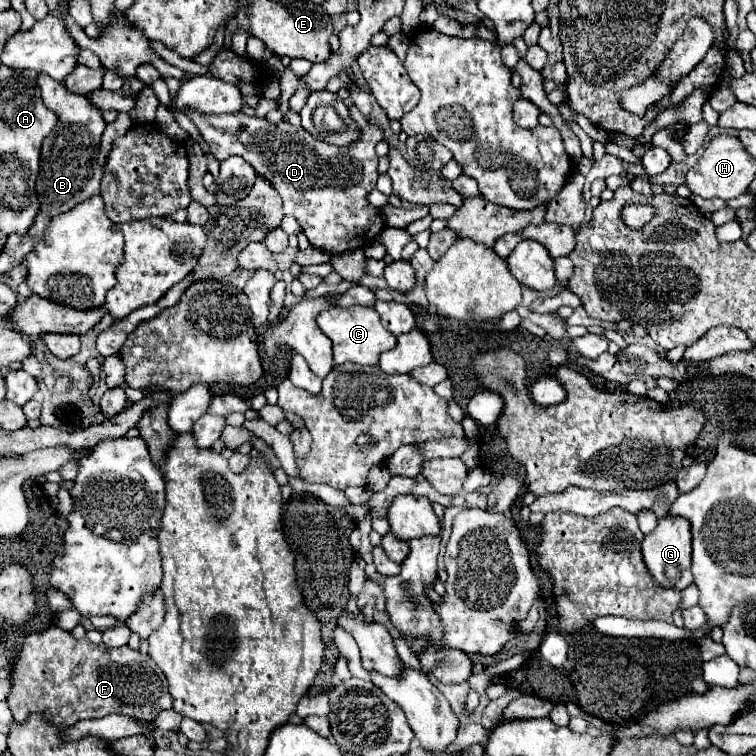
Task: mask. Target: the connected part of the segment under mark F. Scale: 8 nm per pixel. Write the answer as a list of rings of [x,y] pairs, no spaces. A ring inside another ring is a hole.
[[[57,627],[41,633],[31,633],[25,637],[21,653],[9,673],[9,681],[11,681],[11,691],[7,695],[7,703],[13,711],[15,721],[25,721],[31,713],[45,711],[47,719],[63,727],[75,725],[81,719],[105,717],[109,713],[123,713],[149,723],[157,717],[159,711],[171,709],[167,679],[163,671],[155,663],[151,663],[149,655],[131,651],[129,647],[107,649],[103,643],[93,645],[89,639],[77,641],[67,631]]]

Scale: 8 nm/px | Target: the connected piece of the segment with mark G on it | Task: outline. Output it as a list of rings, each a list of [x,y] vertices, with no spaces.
[[[663,517],[653,533],[645,535],[643,543],[643,561],[647,565],[649,575],[653,581],[663,589],[677,589],[683,591],[693,583],[691,575],[691,531],[683,517]]]

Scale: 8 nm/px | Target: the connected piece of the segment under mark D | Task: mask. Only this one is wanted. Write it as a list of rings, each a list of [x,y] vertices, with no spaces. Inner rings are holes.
[[[349,105],[349,115],[359,125],[359,139],[345,147],[323,143],[323,153],[318,140],[303,127],[291,127],[287,121],[275,125],[243,113],[223,117],[203,117],[195,113],[189,115],[189,119],[197,125],[217,161],[241,155],[259,175],[265,175],[273,187],[277,187],[283,197],[283,213],[299,221],[313,247],[329,253],[345,253],[367,247],[385,225],[381,211],[367,205],[367,195],[375,189],[379,177],[375,145],[383,139],[383,133],[379,127],[369,125],[357,107]]]

